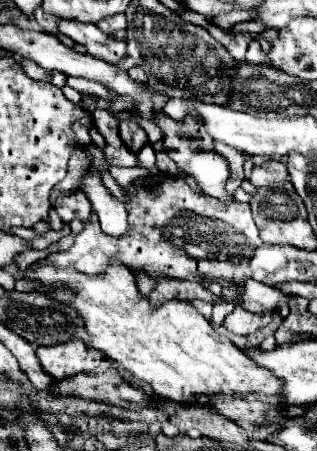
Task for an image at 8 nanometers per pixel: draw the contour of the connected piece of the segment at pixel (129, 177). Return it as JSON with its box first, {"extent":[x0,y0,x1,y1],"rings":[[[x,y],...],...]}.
{"extent":[109,165,161,186],"rings":[[[155,165],[152,169],[145,169],[141,167],[117,167],[117,166],[110,166],[109,172],[111,176],[120,184],[120,186],[126,186],[131,184],[136,178],[145,176],[148,174],[156,175],[160,174],[161,171],[157,165]]]}

